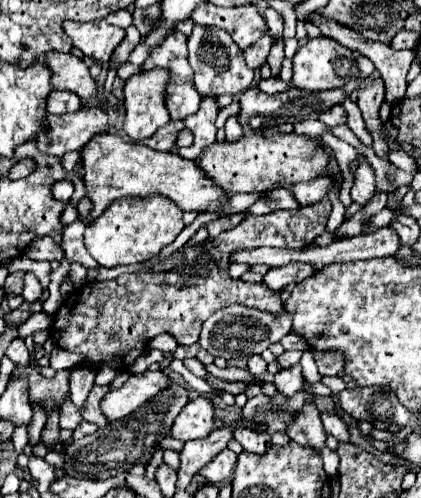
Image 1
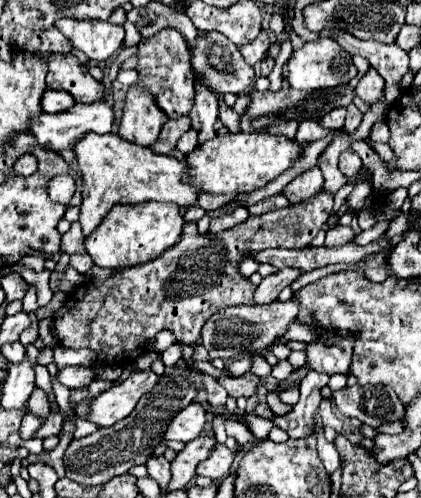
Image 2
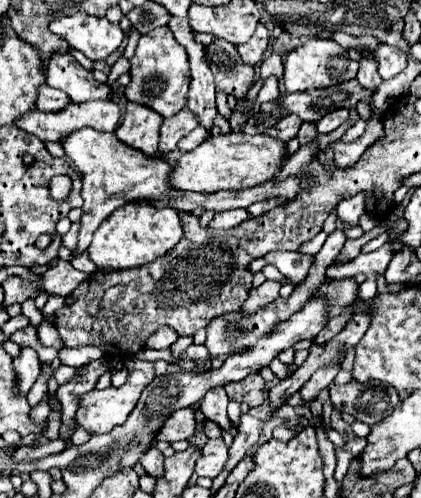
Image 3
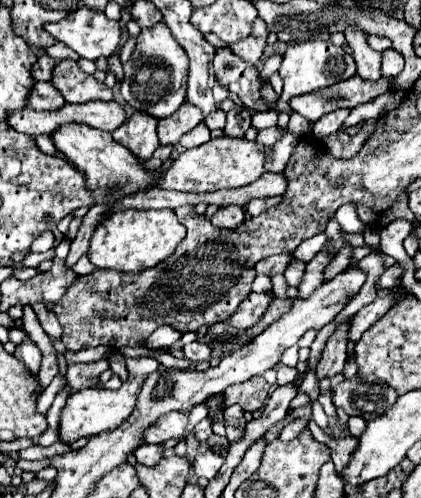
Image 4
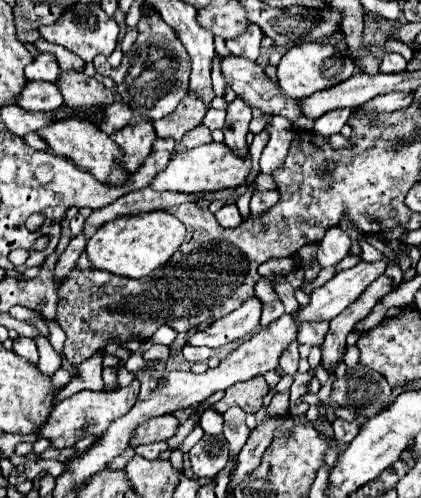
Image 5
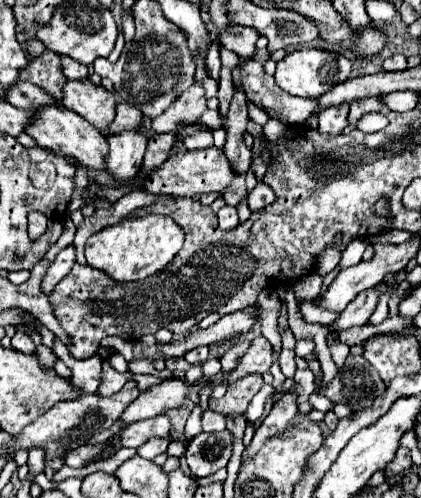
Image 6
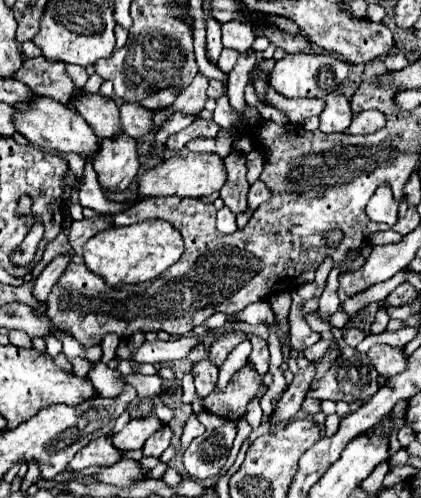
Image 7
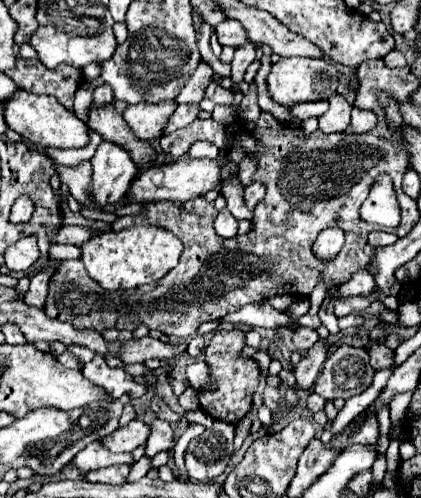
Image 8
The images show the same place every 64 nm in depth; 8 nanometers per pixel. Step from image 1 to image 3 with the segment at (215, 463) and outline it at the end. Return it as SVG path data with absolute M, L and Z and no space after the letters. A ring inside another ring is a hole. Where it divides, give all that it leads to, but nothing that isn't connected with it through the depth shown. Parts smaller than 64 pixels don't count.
M222 438L208 440L202 446L200 460L196 462L196 474L206 478L216 478L222 472L226 460L228 460L228 446L224 444L224 440Z

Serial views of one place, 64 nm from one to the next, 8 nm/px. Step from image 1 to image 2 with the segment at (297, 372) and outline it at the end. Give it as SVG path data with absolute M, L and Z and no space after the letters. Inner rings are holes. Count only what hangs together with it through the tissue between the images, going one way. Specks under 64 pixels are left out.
M299 385L290 386L279 394L280 400L291 406L294 406L298 402L299 396Z

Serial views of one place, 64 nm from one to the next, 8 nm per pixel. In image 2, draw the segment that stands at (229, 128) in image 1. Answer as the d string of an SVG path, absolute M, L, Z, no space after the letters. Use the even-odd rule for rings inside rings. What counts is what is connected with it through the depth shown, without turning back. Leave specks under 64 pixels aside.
M220 98L220 120L224 122L224 126L230 132L238 132L240 130L240 116L230 106L226 106L226 102L222 98Z

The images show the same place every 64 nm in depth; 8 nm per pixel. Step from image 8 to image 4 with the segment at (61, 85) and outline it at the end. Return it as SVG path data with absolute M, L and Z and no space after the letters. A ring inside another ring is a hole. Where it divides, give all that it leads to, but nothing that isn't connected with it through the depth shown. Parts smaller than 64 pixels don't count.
M44 54L32 66L32 76L36 76L36 80L50 80L52 78L52 70L56 68L56 64L58 64L58 60L54 60L54 58Z

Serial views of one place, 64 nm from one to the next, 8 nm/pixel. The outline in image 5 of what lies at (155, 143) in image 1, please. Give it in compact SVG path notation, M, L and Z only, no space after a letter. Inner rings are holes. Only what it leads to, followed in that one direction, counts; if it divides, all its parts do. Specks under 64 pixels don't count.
M184 96L184 100L178 104L178 108L176 108L176 112L172 112L172 116L152 122L154 132L158 134L158 138L180 140L188 130L202 124L206 110L208 108L204 108L204 102L196 100L196 96Z

